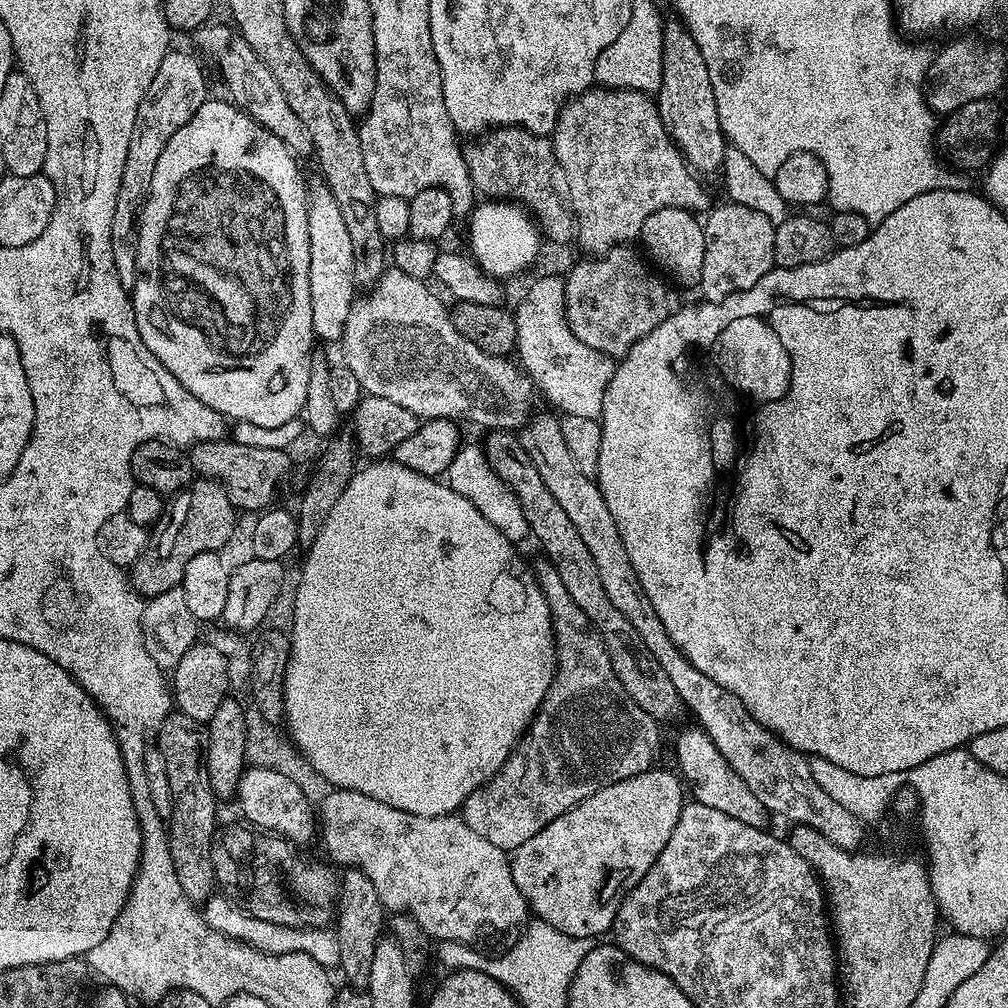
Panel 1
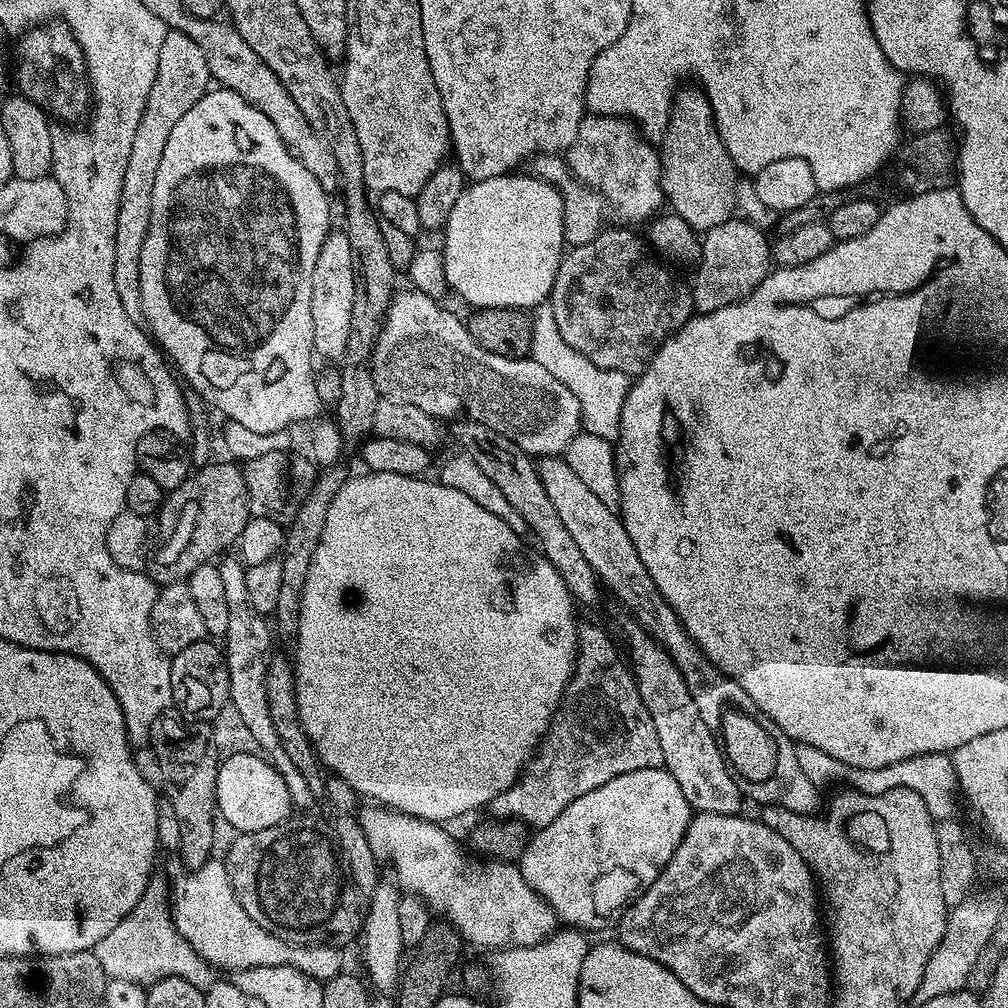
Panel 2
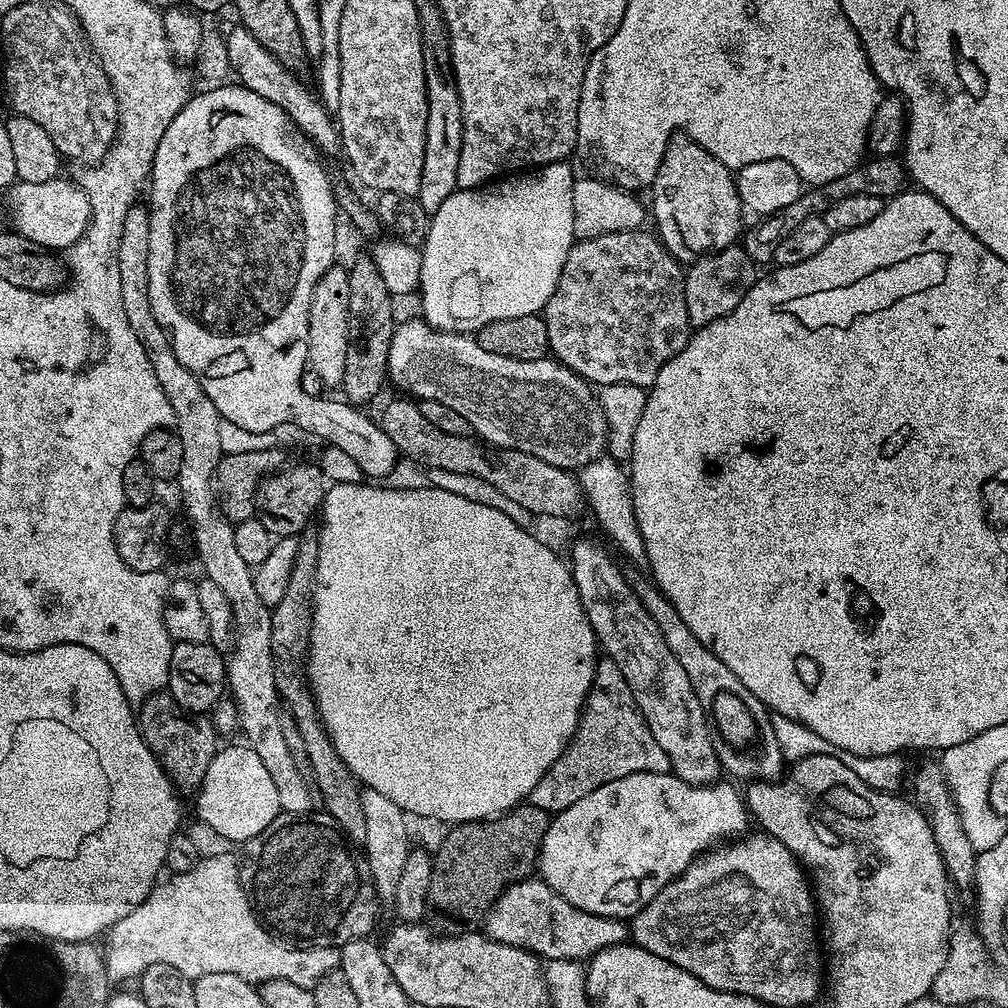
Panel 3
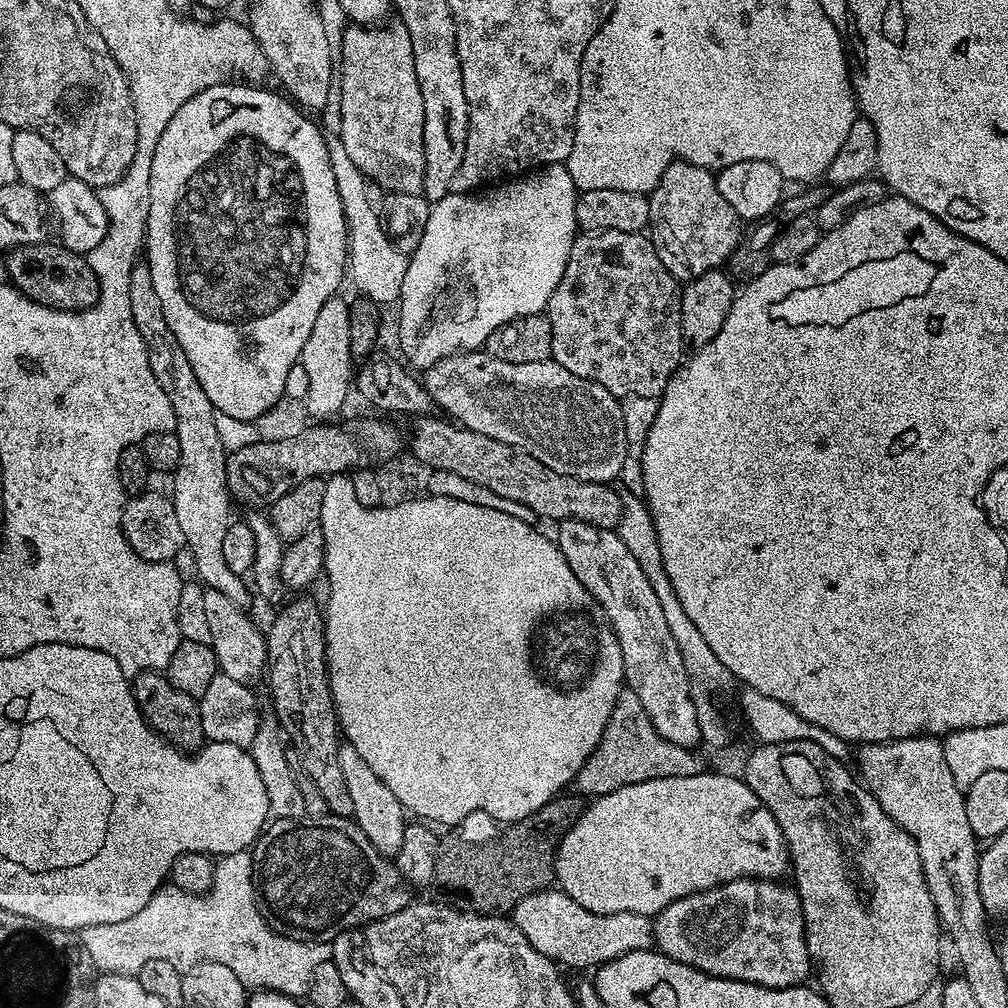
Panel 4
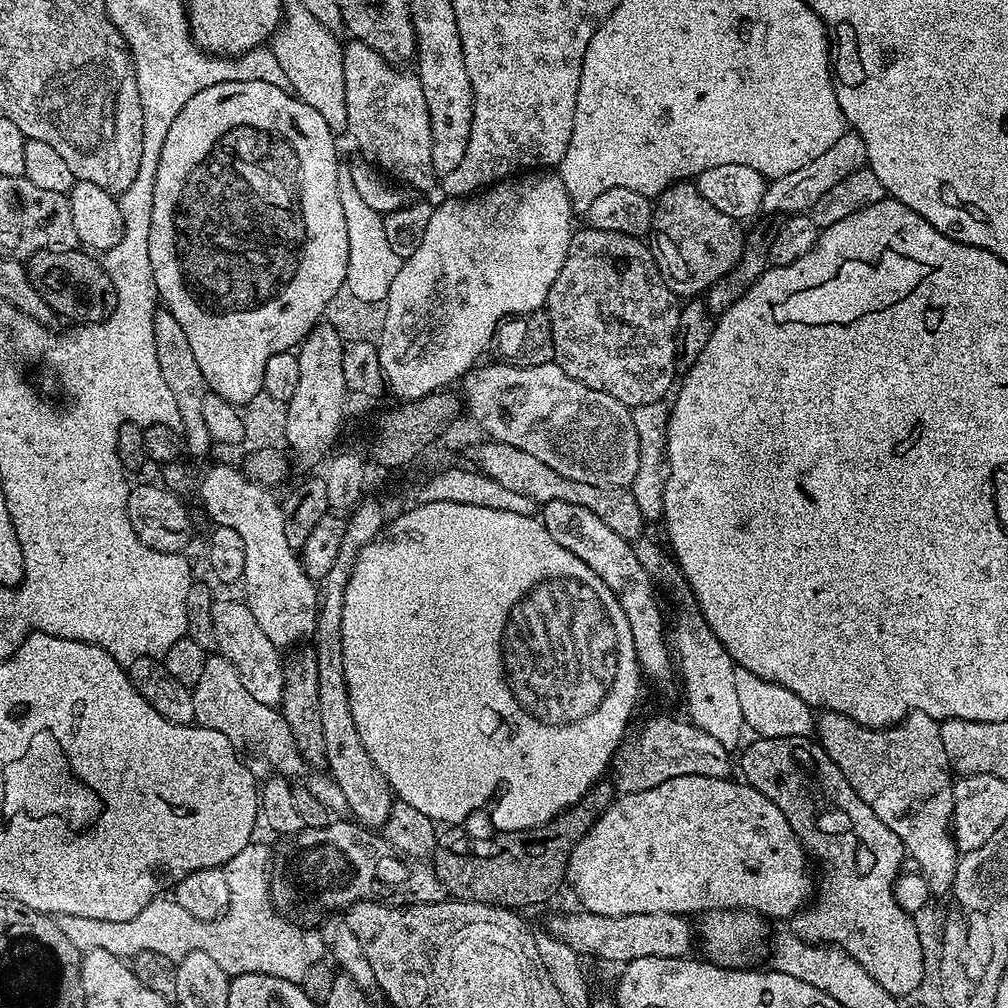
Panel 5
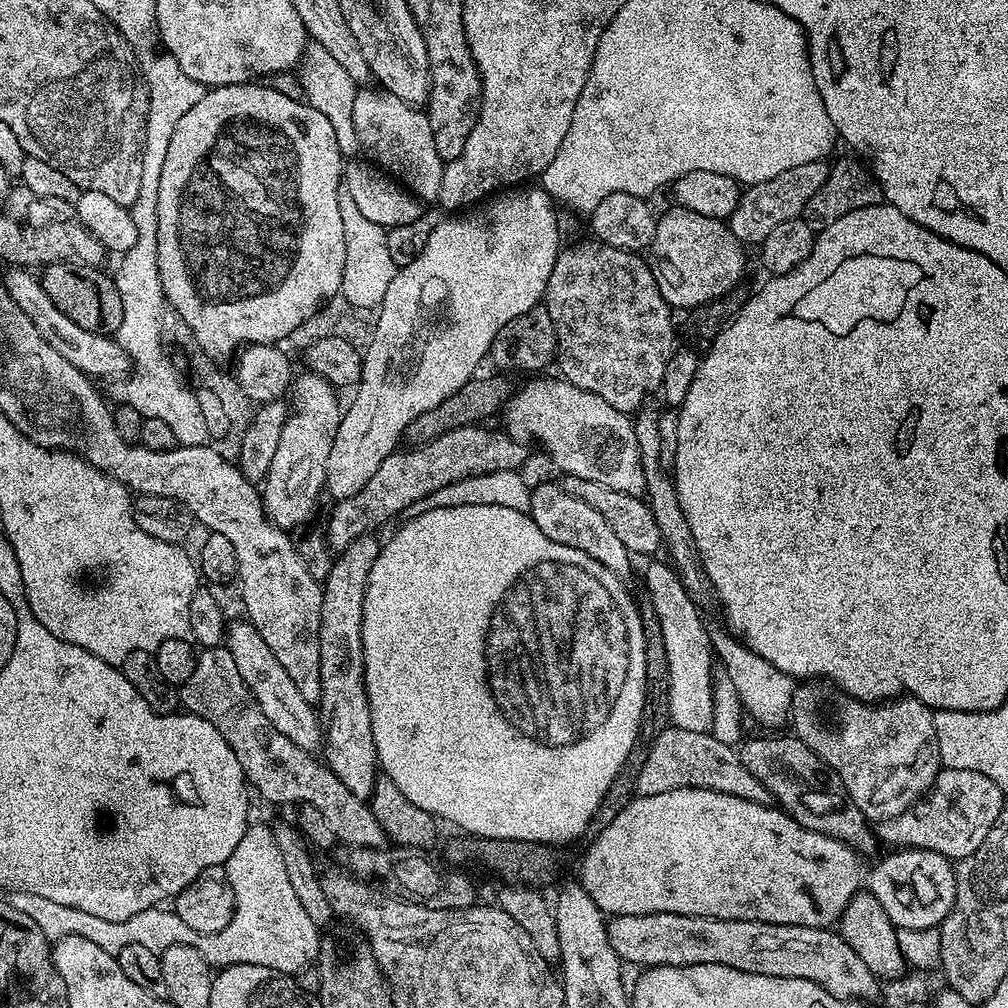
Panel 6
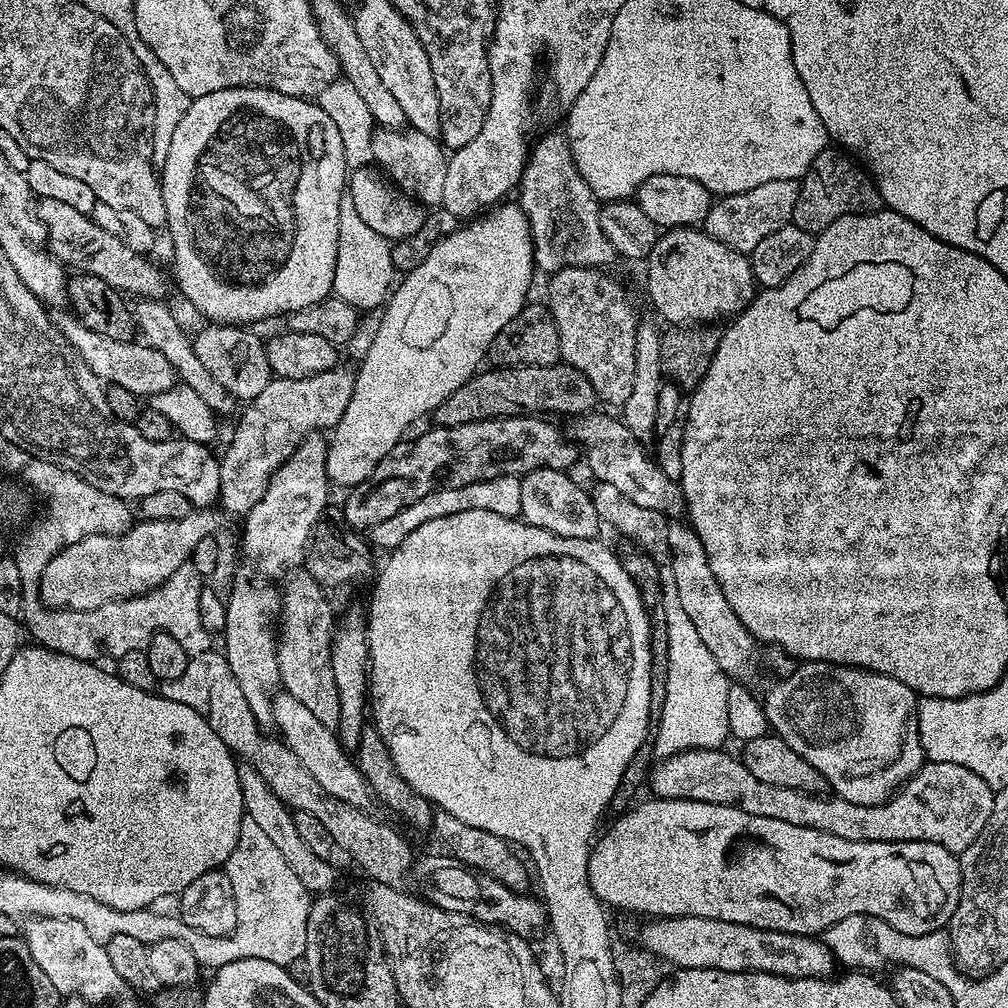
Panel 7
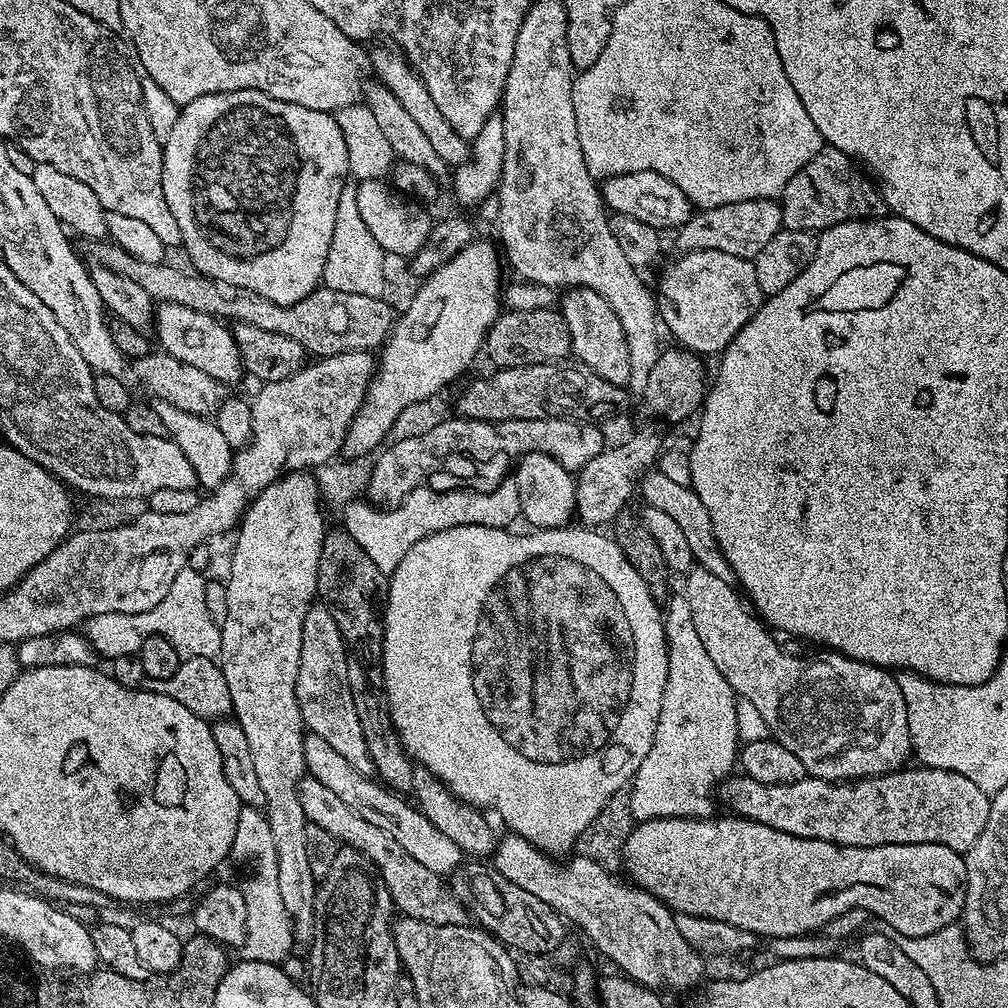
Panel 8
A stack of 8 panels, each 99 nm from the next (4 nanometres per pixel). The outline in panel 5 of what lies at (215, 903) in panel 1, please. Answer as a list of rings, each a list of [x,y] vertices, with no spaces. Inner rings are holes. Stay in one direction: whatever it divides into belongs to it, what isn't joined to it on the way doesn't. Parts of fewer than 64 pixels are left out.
[[[253,842],[238,850],[230,862],[223,865],[226,874],[226,883],[230,886],[230,900],[228,909],[216,920],[199,920],[192,914],[186,914],[182,906],[178,906],[175,899],[157,898],[149,902],[142,914],[134,914],[130,922],[110,922],[102,918],[78,918],[74,914],[55,917],[58,930],[81,954],[90,950],[107,950],[121,958],[131,958],[140,952],[153,952],[162,954],[175,962],[181,956],[191,952],[210,954],[218,966],[228,973],[229,977],[241,976],[242,974],[270,974],[270,978],[286,978],[287,980],[302,981],[303,974],[314,963],[323,961],[326,949],[319,931],[312,926],[301,926],[283,916],[272,903],[270,891],[270,848],[259,842]]]

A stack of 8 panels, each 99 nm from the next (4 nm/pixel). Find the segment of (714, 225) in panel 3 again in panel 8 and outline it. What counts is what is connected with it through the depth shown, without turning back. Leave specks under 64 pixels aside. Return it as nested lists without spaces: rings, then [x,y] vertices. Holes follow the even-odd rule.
[[[694,250],[675,257],[677,260],[660,276],[660,292],[655,293],[658,311],[663,327],[672,331],[677,345],[704,358],[723,353],[730,342],[754,318],[754,314],[764,303],[764,291],[758,286],[758,274],[754,274],[752,260],[738,258],[734,254],[722,254],[722,250]]]

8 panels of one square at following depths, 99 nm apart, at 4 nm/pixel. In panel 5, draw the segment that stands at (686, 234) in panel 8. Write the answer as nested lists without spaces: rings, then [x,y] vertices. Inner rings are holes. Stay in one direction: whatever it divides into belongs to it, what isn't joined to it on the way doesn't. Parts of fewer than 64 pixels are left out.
[[[845,130],[842,138],[838,138],[838,142],[834,142],[834,146],[830,146],[830,150],[826,150],[821,156],[814,158],[814,162],[806,162],[806,166],[801,166],[798,170],[790,170],[790,174],[782,174],[782,178],[777,180],[769,179],[764,189],[762,209],[765,213],[811,213],[814,202],[818,202],[818,198],[822,198],[822,194],[826,194],[826,190],[830,190],[830,186],[842,182],[842,178],[849,177],[859,168],[865,167],[867,163],[866,142],[862,142],[862,138],[857,132]]]

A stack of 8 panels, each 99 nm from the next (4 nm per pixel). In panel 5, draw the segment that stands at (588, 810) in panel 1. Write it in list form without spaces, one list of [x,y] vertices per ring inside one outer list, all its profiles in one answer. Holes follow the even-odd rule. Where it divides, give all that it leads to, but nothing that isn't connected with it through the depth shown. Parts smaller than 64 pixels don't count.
[[[687,776],[686,778],[670,778],[670,782],[662,782],[654,790],[642,790],[638,794],[620,794],[612,801],[612,805],[603,812],[590,826],[590,830],[574,846],[574,854],[570,854],[567,887],[572,887],[574,895],[580,899],[579,907],[585,912],[602,914],[603,916],[618,916],[630,914],[658,914],[671,912],[679,914],[703,914],[706,912],[721,912],[727,908],[744,908],[748,912],[758,912],[769,921],[787,921],[796,915],[813,899],[814,884],[808,873],[810,857],[800,844],[800,839],[790,830],[790,822],[786,822],[786,814],[770,802],[758,790],[754,790],[747,782],[735,784],[732,778],[702,778],[701,776]]]

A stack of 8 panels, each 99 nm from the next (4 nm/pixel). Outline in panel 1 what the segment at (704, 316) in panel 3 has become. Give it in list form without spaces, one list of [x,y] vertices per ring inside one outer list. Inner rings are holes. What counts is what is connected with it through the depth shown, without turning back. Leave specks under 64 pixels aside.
[[[731,202],[723,203],[716,209],[713,207],[702,220],[705,253],[698,292],[701,292],[704,295],[701,297],[708,302],[722,302],[722,298],[730,298],[742,290],[750,290],[754,282],[758,282],[766,273],[772,271],[776,262],[774,258],[776,224],[767,216],[767,211],[752,210]]]

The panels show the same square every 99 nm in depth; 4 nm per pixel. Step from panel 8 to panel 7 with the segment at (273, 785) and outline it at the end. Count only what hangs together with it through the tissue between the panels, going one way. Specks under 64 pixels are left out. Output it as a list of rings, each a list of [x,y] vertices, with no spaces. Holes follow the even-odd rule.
[[[323,435],[308,436],[290,454],[290,458],[270,478],[266,486],[266,494],[247,516],[243,517],[244,524],[244,565],[236,572],[232,580],[232,593],[227,593],[226,626],[222,633],[224,645],[222,651],[228,660],[234,678],[238,678],[238,686],[242,686],[242,694],[246,694],[246,702],[250,702],[250,710],[254,718],[262,726],[272,724],[272,697],[281,687],[280,662],[276,657],[278,643],[278,617],[282,607],[282,596],[279,589],[274,588],[271,578],[283,579],[285,574],[299,569],[305,563],[306,553],[312,539],[312,531],[322,514],[322,510],[330,503],[330,481],[326,470],[326,454],[328,440]]]

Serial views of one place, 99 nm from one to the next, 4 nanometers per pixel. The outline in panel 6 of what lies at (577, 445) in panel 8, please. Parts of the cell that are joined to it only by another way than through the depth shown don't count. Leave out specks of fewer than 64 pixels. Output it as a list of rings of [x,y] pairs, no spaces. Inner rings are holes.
[[[468,424],[464,428],[450,430],[450,434],[442,434],[428,444],[409,447],[409,452],[391,452],[380,463],[378,470],[366,477],[358,494],[350,494],[350,498],[342,498],[331,505],[332,513],[328,516],[328,524],[326,523],[328,547],[339,550],[350,546],[350,542],[360,536],[375,533],[375,528],[382,527],[399,512],[407,513],[408,507],[414,502],[434,494],[434,490],[442,490],[442,486],[450,486],[450,482],[462,482],[462,478],[494,474],[498,470],[523,469],[524,459],[528,456],[524,448],[527,447],[508,435],[507,431],[499,427],[488,427],[492,426]]]

